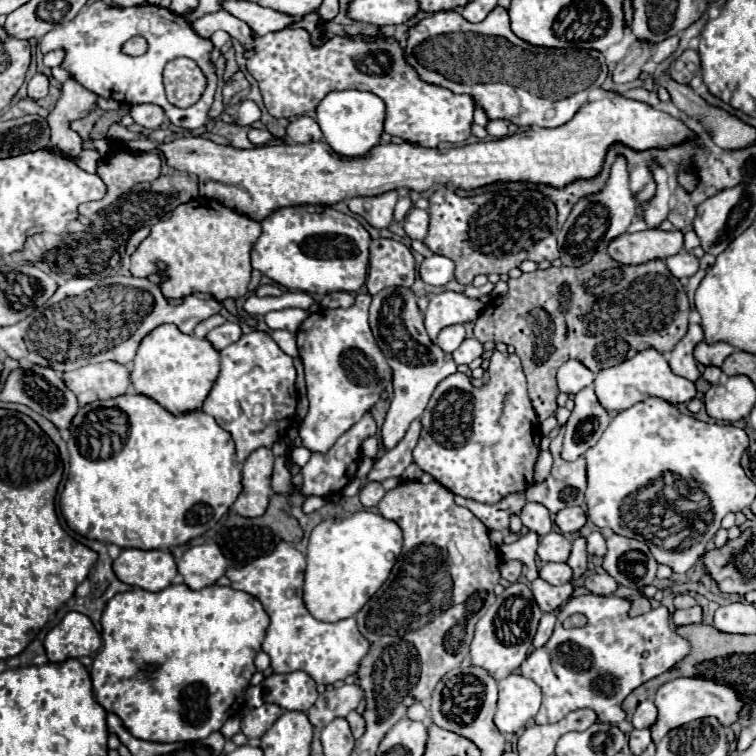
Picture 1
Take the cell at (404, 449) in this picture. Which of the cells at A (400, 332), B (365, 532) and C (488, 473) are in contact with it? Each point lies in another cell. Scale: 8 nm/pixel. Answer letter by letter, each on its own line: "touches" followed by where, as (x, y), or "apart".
A: touches (403, 436)
B: apart
C: touches (417, 439)

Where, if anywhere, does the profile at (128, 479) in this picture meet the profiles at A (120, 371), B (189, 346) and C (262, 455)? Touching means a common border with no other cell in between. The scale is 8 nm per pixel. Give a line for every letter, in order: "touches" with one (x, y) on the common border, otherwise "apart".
A: touches (104, 399)
B: touches (164, 407)
C: touches (241, 488)

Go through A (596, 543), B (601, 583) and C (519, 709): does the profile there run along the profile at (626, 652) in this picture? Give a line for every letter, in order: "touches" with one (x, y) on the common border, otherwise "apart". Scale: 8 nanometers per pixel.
A: apart
B: touches (602, 595)
C: touches (540, 691)

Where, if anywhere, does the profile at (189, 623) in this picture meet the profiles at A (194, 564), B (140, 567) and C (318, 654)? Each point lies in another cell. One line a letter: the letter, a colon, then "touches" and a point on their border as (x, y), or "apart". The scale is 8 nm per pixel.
A: touches (196, 589)
B: touches (153, 591)
C: touches (261, 605)

